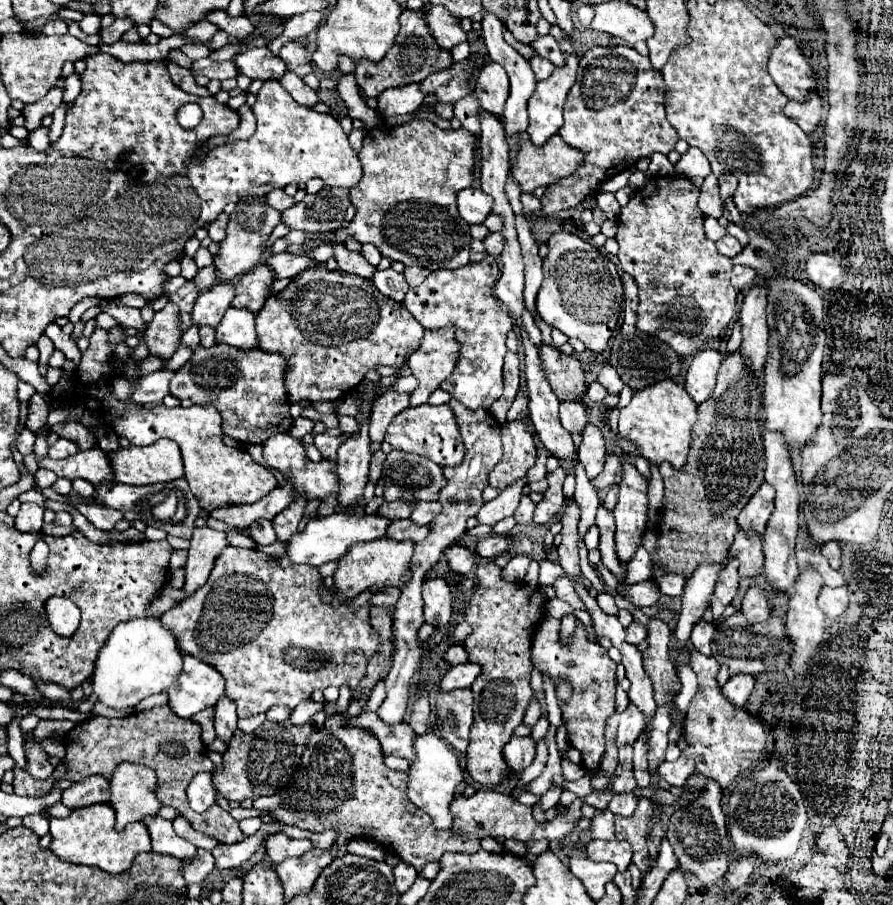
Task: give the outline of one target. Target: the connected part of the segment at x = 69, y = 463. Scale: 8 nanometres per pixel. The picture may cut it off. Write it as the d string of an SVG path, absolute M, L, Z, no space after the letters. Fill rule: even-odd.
M89 449L89 451L79 451L77 455L69 457L69 459L59 459L53 461L49 457L45 457L39 467L43 469L51 469L57 477L65 477L65 479L85 479L91 485L113 485L113 469L109 463L109 455L101 449Z

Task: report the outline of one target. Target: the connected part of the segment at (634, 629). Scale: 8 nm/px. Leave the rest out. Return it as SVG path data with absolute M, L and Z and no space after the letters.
M633 621L625 631L627 631L627 641L633 643L633 645L639 645L647 637L647 629L639 621Z

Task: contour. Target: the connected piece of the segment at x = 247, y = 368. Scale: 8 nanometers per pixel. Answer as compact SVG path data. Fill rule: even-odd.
M217 343L213 347L201 347L191 357L191 371L179 369L171 381L171 395L177 399L191 399L193 403L207 403L215 405L217 411L223 417L225 423L225 435L241 441L241 443L263 443L275 433L287 433L293 425L293 419L289 415L289 399L285 391L285 369L287 361L279 353L265 353L261 349L235 349L231 345ZM199 377L205 379L205 385L199 383Z

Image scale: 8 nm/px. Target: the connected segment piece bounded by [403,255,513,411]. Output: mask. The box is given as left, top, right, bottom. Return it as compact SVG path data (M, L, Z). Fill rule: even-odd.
M487 255L483 261L479 263L469 263L461 269L449 271L449 269L439 269L433 271L419 287L409 289L409 293L405 295L403 305L409 309L409 313L425 327L425 329L433 329L433 327L447 327L453 325L457 331L457 341L461 343L461 357L457 361L457 367L453 371L453 375L449 379L445 379L445 383L441 383L441 389L447 391L453 399L457 399L459 403L463 403L467 409L487 409L493 405L493 401L497 401L503 395L503 357L505 357L505 335L507 331L513 329L513 319L509 319L509 313L505 311L505 307L501 307L501 303L497 303L497 297L493 295L493 285L499 279L499 265L495 261L495 257Z

